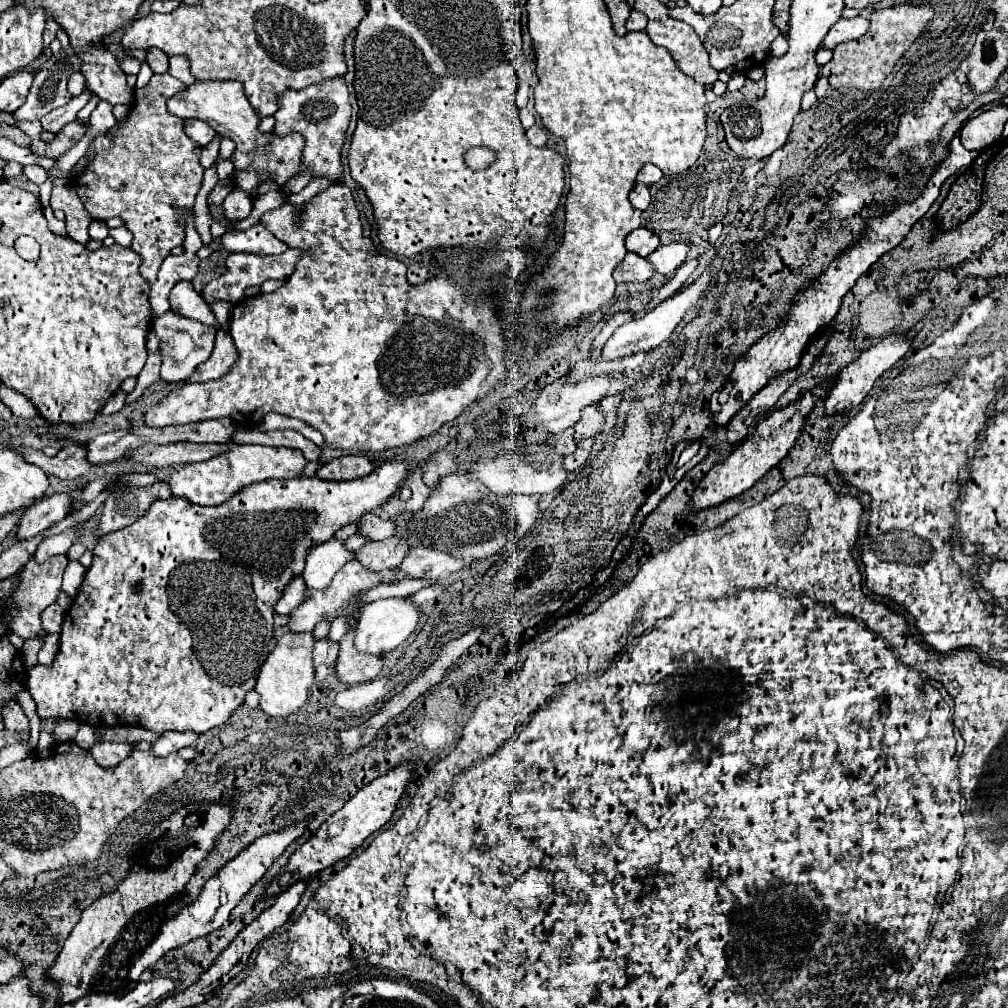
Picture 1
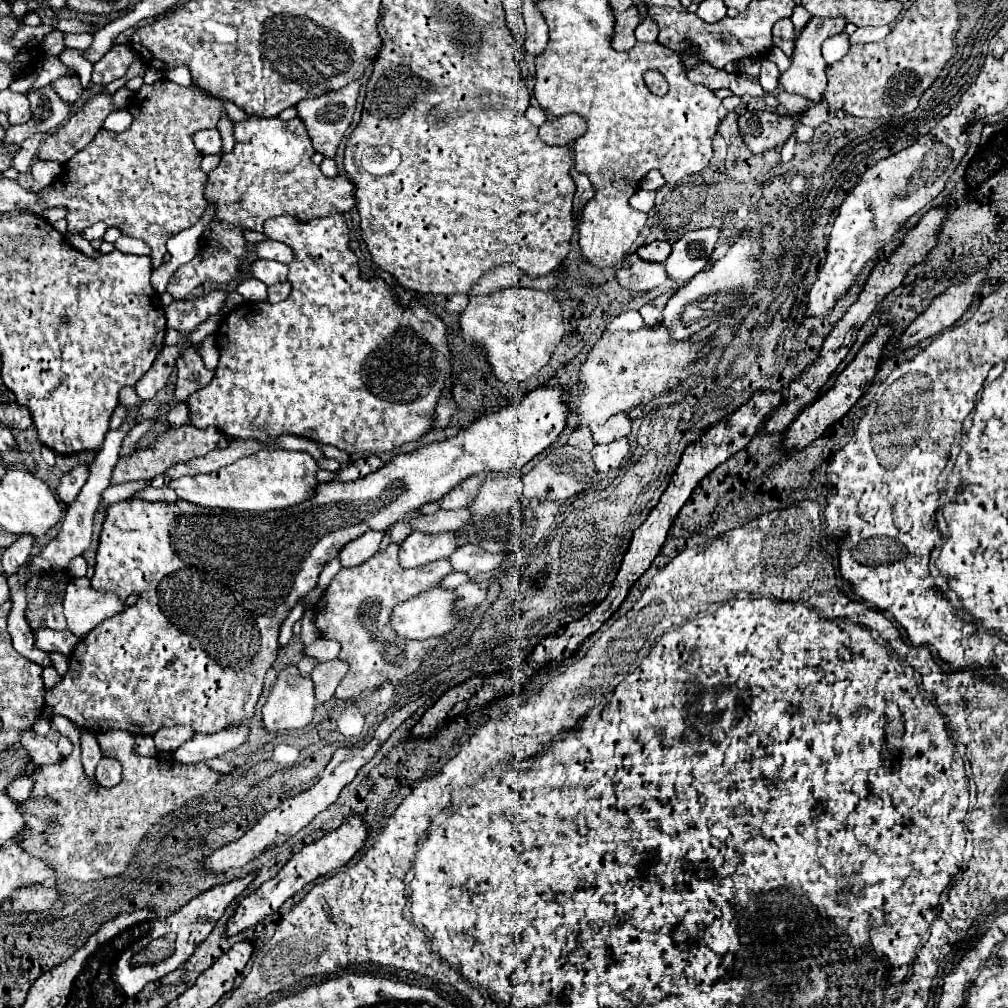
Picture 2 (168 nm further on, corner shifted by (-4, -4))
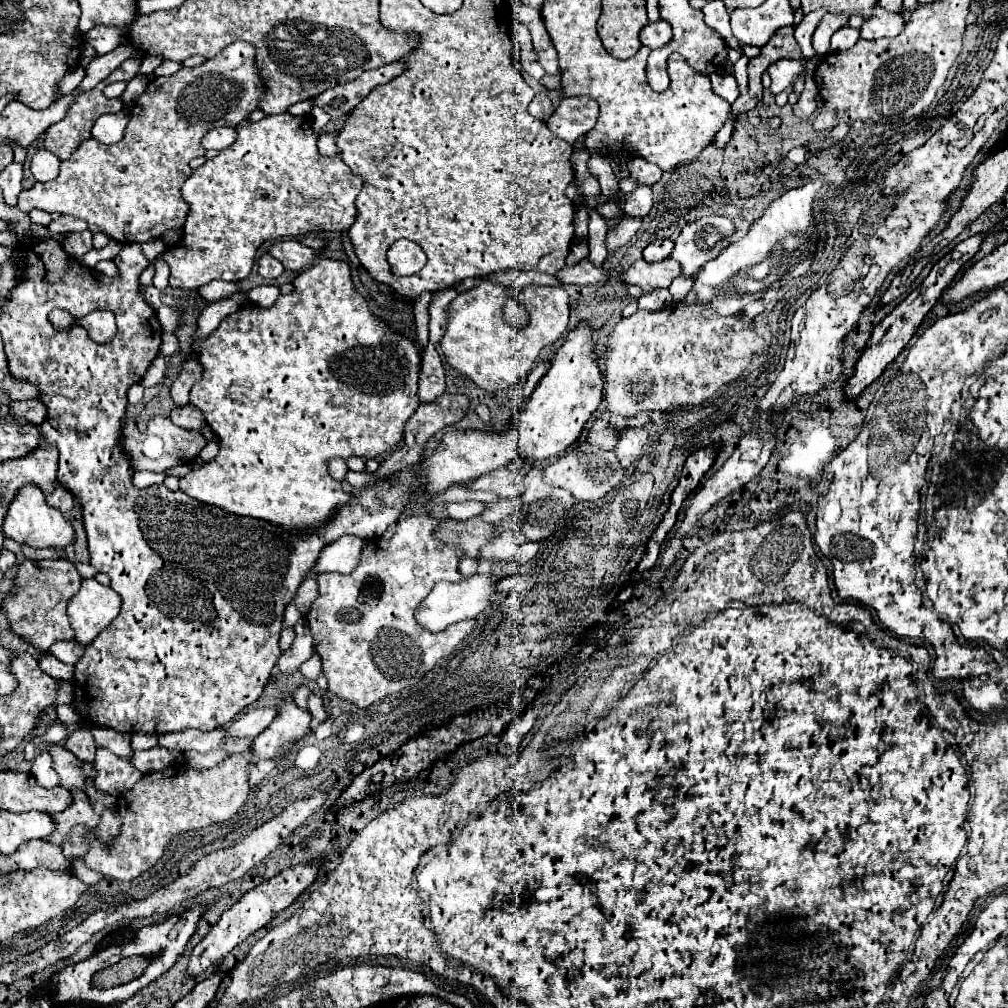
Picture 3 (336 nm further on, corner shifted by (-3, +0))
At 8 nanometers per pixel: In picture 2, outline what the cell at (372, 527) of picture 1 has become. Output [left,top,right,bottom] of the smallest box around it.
[408,509,470,533]

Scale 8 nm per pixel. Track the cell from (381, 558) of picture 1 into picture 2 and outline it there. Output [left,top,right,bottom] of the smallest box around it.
[400,531,458,567]

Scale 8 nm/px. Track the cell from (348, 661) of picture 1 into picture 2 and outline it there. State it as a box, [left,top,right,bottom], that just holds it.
[314,543,452,699]

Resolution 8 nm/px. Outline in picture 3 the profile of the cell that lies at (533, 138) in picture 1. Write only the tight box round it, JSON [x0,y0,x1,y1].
[547,97,599,145]

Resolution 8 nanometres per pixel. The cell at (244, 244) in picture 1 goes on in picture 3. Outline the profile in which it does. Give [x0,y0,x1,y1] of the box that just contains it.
[267,241,317,271]

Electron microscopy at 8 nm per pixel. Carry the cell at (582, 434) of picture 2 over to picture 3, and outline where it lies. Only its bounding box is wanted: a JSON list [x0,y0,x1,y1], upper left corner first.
[587,419,617,451]

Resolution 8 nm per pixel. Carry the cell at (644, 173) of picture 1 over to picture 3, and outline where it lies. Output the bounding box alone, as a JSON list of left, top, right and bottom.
[629,159,661,185]

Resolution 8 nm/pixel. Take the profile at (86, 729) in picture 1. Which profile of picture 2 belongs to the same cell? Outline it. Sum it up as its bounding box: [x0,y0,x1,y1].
[80,733,102,783]

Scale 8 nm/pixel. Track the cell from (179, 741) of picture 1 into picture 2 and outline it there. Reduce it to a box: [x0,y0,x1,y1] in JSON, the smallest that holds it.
[176,727,250,763]

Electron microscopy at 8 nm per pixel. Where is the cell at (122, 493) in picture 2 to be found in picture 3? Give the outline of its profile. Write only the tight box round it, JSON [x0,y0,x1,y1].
[131,471,167,489]

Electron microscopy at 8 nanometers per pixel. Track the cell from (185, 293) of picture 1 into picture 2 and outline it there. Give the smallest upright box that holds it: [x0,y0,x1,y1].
[168,117,354,299]

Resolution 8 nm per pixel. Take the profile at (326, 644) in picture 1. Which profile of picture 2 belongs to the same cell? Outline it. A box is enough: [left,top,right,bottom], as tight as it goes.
[312,659,348,705]

